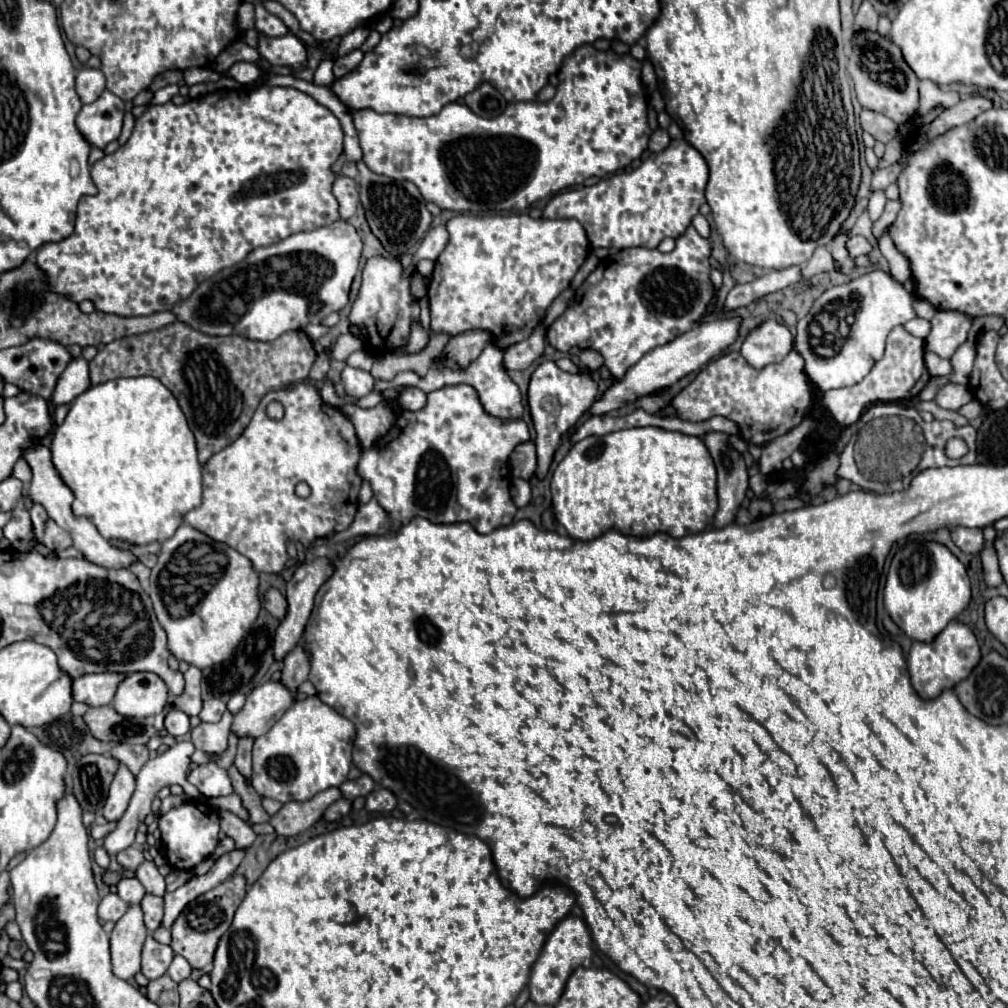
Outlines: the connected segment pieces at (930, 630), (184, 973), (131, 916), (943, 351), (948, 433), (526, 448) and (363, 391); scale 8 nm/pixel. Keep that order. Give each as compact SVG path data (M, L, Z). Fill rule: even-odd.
M910 542L892 558L886 588L884 608L896 626L912 640L934 640L950 620L956 620L970 604L972 586L964 564L938 542Z
M174 956L172 964L170 964L170 968L168 968L168 976L170 976L174 982L182 982L182 980L190 978L190 972L192 972L190 964L188 964L182 956Z
M140 904L128 906L128 912L116 922L110 934L110 954L112 954L112 972L130 980L140 970L140 952L148 936Z
M940 310L930 322L932 322L932 330L924 340L926 350L934 352L944 360L950 360L956 348L966 342L972 316L966 316L954 310Z
M914 420L926 438L926 452L924 458L920 460L918 470L932 468L932 466L958 466L958 464L974 464L976 462L976 430L968 424L962 428L956 428L952 422L938 422L934 420L932 424L926 424L924 420ZM952 438L962 438L968 444L968 454L952 460L944 456L944 446Z
M526 442L520 444L512 456L510 456L510 468L512 468L512 476L514 478L522 478L522 480L530 480L536 472L536 446L534 442Z
M346 366L342 370L342 382L346 386L346 394L350 396L356 396L356 398L362 398L370 392L374 392L374 376L370 372L364 372L364 370L356 370L356 368L350 368Z

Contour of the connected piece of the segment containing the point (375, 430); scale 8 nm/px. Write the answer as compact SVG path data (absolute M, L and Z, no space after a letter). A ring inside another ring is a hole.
M382 402L370 410L362 410L360 406L352 406L352 404L346 404L340 410L354 424L362 448L372 448L378 440L382 440L396 420L396 410L390 408L388 402Z

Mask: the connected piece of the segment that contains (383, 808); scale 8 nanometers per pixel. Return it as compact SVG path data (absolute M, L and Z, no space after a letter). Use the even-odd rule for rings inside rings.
M376 786L374 792L370 792L366 796L366 810L370 812L392 812L396 808L396 796L388 790L388 788L382 788L382 786Z

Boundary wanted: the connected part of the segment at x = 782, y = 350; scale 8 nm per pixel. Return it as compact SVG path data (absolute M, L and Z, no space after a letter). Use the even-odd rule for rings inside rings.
M766 320L746 336L740 354L754 368L764 368L768 364L782 362L792 346L794 338L784 324L776 320Z

